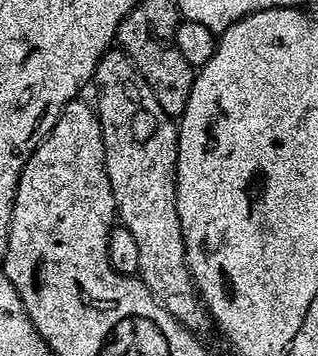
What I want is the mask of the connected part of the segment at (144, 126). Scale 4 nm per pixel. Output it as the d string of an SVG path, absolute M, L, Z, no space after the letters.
M110 48L98 60L94 75L96 86L96 102L94 109L100 118L102 140L104 141L104 159L106 160L106 176L110 180L110 192L114 196L116 216L119 225L125 226L138 243L139 278L150 288L150 292L164 305L166 312L174 316L186 329L200 332L206 322L206 307L200 297L199 290L192 283L192 274L188 270L186 248L182 236L182 224L178 220L178 204L176 203L176 153L178 144L177 123L173 115L164 111L158 104L158 96L150 88L150 84L138 72L138 68L119 48Z

